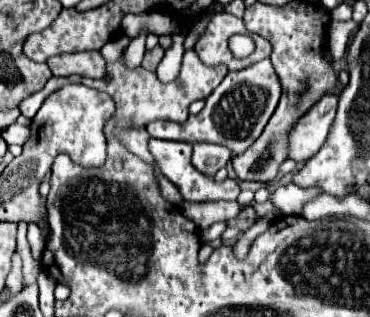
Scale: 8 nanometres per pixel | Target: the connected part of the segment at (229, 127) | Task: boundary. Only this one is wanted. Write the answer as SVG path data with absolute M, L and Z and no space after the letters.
M270 60L256 62L244 70L238 72L228 72L224 80L218 84L218 88L212 90L210 98L206 98L206 106L198 116L190 116L186 122L178 124L174 122L172 126L168 120L156 120L146 126L148 134L153 138L164 140L180 140L180 142L208 142L208 144L218 144L226 146L232 156L246 152L252 142L262 134L264 126L268 124L270 116L274 114L278 100L280 100L280 82L278 76L270 64Z

